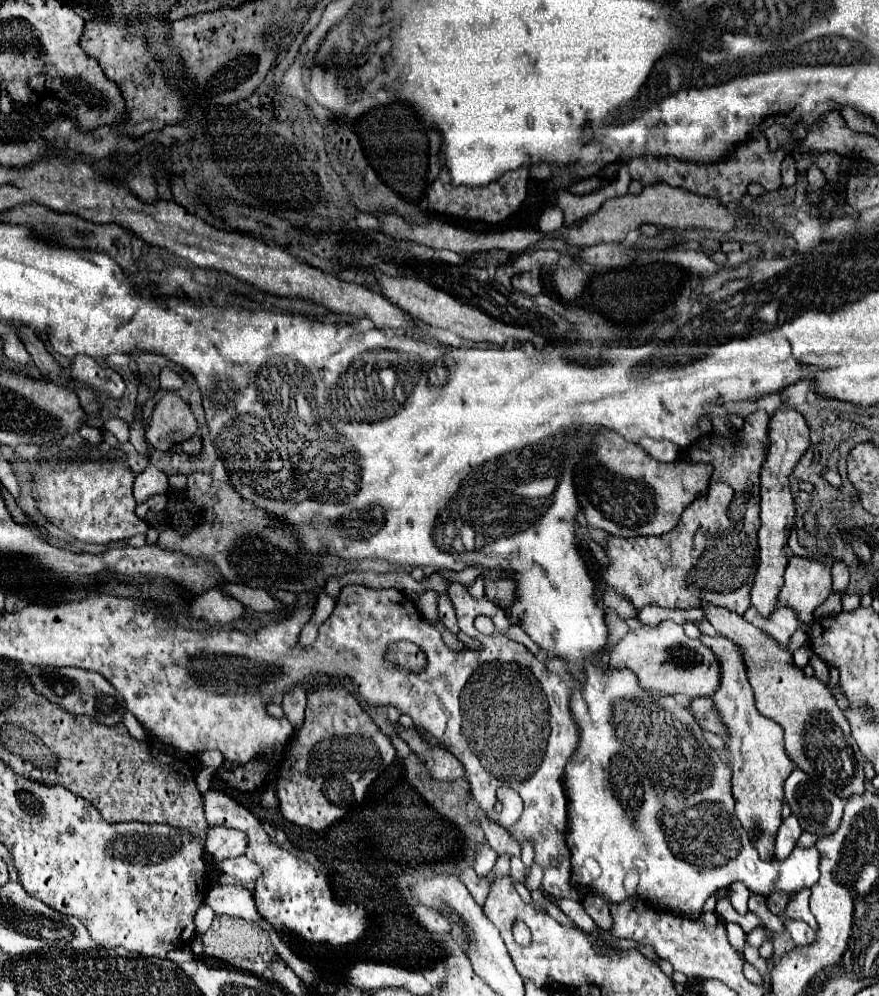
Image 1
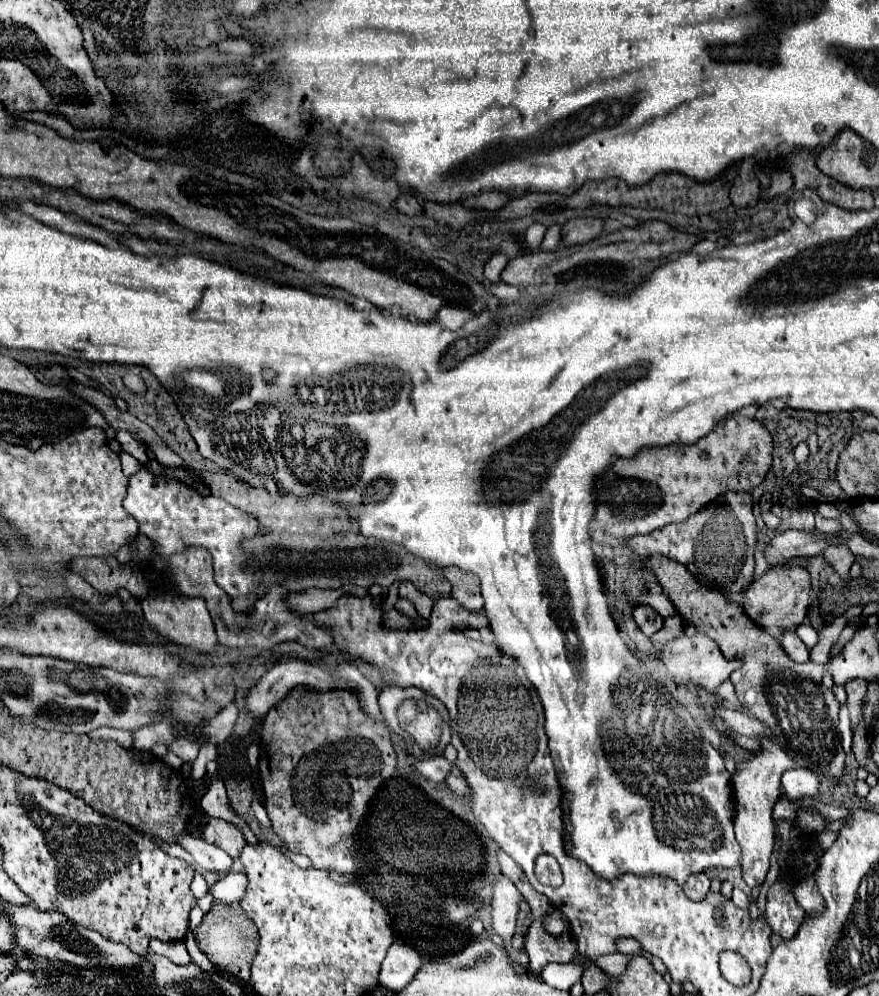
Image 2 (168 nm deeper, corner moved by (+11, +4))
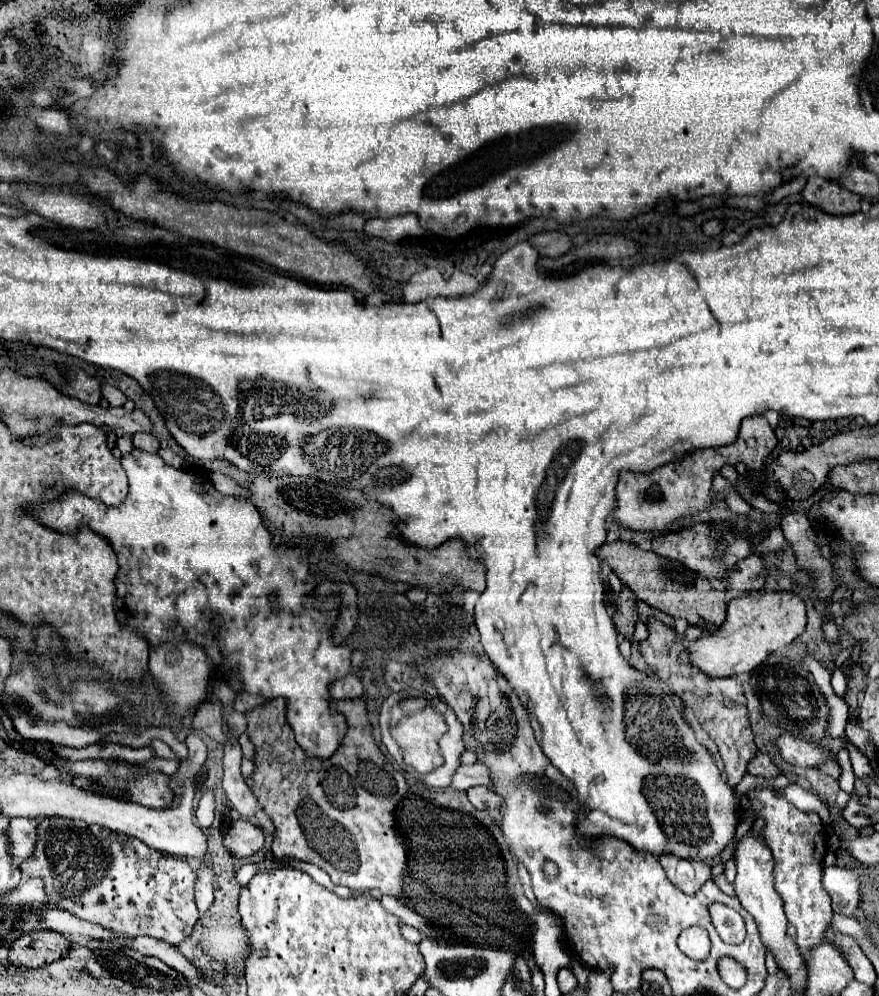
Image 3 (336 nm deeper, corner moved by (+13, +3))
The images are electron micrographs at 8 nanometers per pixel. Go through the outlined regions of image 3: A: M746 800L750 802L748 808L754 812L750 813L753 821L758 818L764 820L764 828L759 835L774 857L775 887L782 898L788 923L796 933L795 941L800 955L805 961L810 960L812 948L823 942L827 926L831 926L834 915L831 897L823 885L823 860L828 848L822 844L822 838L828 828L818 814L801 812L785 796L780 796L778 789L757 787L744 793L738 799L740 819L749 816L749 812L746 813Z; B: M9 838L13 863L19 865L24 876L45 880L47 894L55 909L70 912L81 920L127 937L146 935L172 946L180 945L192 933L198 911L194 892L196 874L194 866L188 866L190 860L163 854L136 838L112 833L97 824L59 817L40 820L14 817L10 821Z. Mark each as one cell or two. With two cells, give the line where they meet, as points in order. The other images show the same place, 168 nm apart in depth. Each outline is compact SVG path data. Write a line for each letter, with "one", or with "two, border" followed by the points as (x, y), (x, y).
A: one
B: two, border (40, 820), (34, 851), (29, 857), (18, 864)

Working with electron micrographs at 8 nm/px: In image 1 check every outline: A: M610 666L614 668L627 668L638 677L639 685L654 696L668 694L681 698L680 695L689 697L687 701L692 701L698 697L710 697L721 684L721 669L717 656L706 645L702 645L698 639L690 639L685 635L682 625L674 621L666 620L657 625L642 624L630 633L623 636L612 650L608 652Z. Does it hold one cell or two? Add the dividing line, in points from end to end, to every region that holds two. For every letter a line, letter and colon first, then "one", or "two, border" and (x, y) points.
A: one

